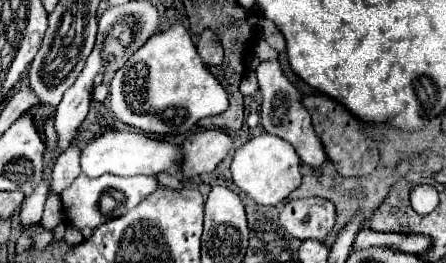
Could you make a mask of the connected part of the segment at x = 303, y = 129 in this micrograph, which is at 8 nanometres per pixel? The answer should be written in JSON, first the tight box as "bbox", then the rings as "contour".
{"bbox":[255,60,325,168],"contour":[[[265,60],[257,66],[255,74],[257,74],[257,80],[259,80],[259,92],[261,92],[261,124],[263,124],[263,128],[269,134],[287,140],[305,164],[309,164],[313,168],[321,166],[325,162],[325,150],[323,150],[315,130],[313,130],[309,112],[301,106],[301,94],[283,76],[283,72],[279,68],[279,62],[277,60]]]}

